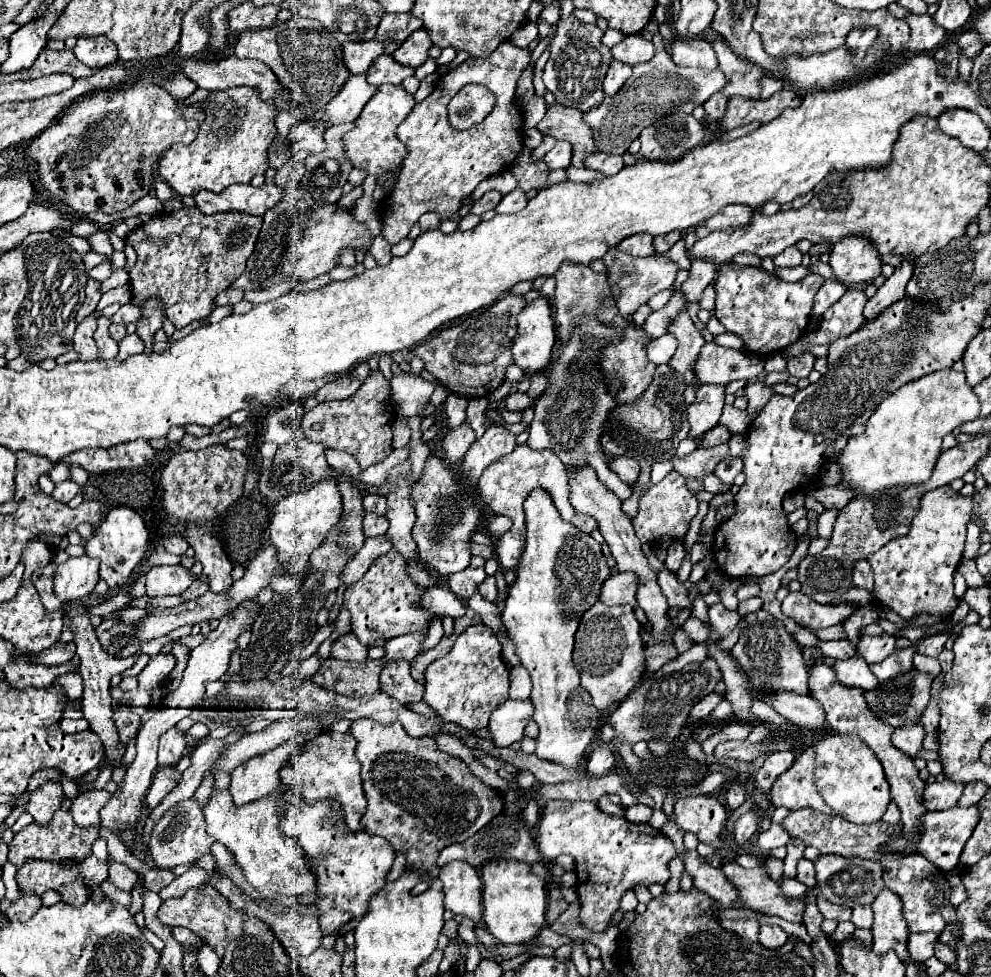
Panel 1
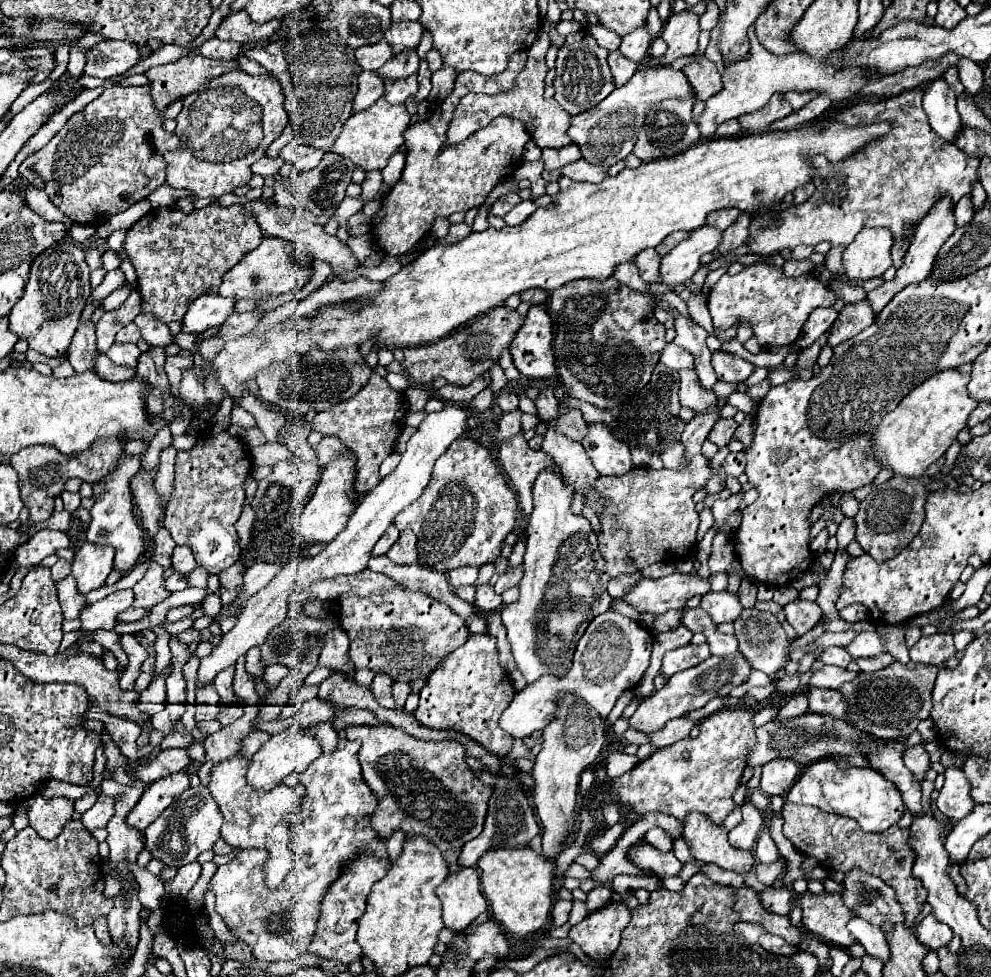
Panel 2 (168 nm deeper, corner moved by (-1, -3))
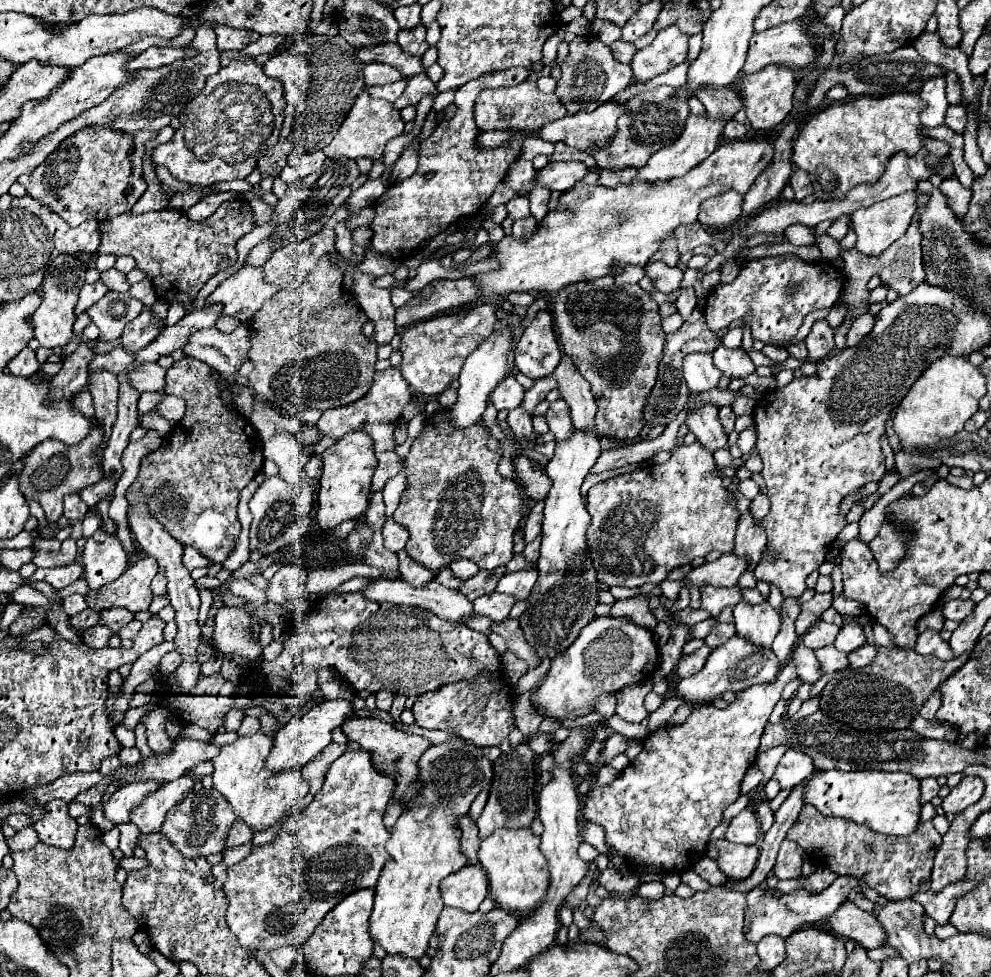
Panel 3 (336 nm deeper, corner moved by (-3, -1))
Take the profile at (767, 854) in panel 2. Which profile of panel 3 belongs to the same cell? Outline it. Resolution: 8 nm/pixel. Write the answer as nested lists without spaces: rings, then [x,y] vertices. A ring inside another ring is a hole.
[[[762,801],[762,803],[758,805],[758,819],[760,819],[762,831],[766,833],[766,831],[772,827],[772,823],[774,823],[774,811],[770,809],[768,801]]]

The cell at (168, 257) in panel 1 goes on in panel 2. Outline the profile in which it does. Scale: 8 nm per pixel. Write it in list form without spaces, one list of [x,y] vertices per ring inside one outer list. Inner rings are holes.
[[[210,205],[192,213],[182,213],[176,207],[152,209],[128,229],[124,241],[124,251],[138,277],[142,313],[152,313],[162,323],[180,323],[190,303],[204,293],[218,293],[224,273],[254,251],[260,241],[262,229],[242,213],[240,205]]]

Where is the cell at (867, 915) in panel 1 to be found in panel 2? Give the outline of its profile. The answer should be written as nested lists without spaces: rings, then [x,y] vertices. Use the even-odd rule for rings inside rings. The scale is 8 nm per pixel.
[[[852,917],[846,927],[862,943],[862,947],[866,949],[868,955],[874,955],[874,957],[878,957],[882,961],[886,961],[886,957],[890,957],[890,949],[886,945],[886,937],[884,937],[884,933],[878,927],[870,925],[862,917]]]

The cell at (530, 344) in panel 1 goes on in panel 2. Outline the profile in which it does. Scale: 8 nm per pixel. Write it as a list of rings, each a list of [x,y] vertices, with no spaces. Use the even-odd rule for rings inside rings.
[[[532,305],[524,325],[518,329],[512,345],[510,345],[510,353],[514,359],[516,369],[526,375],[528,379],[550,379],[556,373],[556,365],[554,365],[554,355],[552,355],[552,319],[546,311],[544,305]]]

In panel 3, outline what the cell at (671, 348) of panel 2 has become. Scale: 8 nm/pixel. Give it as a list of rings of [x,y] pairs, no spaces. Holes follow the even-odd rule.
[[[692,353],[684,357],[684,379],[690,391],[708,391],[718,385],[722,371],[714,367],[712,353]]]

